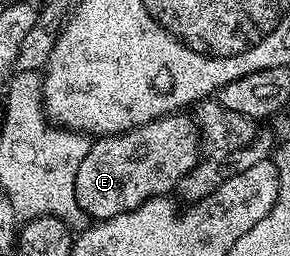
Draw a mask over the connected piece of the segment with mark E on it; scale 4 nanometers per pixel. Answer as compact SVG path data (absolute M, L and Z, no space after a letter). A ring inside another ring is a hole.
M172 113L140 127L97 138L76 173L76 199L87 218L107 221L140 207L148 199L173 194L180 179L200 160L200 130L193 116Z

